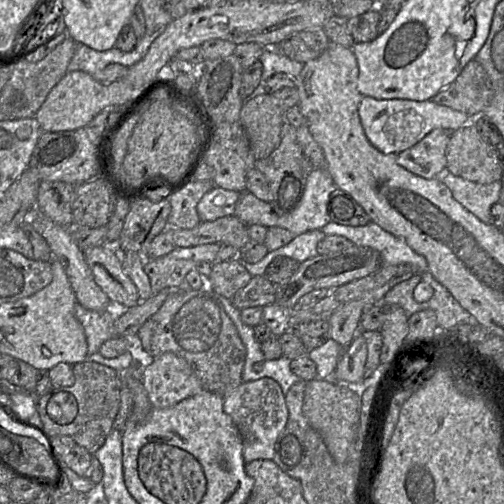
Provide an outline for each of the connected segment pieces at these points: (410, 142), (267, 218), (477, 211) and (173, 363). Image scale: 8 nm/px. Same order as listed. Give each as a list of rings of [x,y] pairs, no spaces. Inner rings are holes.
[[[370,96],[362,98],[358,113],[370,143],[384,154],[397,155],[417,144],[434,129],[454,131],[469,124],[475,118],[449,107],[438,105],[432,100],[375,99]]]
[[[248,191],[240,193],[235,205],[234,216],[246,225],[276,226],[279,216],[270,203],[258,199]]]
[[[444,169],[437,178],[451,191],[453,198],[481,222],[492,224],[490,210],[500,197],[501,180],[482,185],[454,176]]]
[[[164,353],[143,369],[143,384],[153,408],[170,408],[203,390],[192,366],[182,357]]]

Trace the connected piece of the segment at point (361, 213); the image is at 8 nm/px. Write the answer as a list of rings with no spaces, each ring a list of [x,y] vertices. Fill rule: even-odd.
[[[336,189],[329,197],[327,205],[331,222],[345,226],[365,226],[371,222],[369,215],[348,193]]]

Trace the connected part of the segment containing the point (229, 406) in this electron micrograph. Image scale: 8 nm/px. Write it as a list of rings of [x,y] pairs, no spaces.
[[[264,377],[250,382],[242,382],[232,393],[224,396],[223,410],[237,426],[243,440],[245,463],[254,460],[273,460],[274,445],[288,420],[285,394],[273,379]]]

